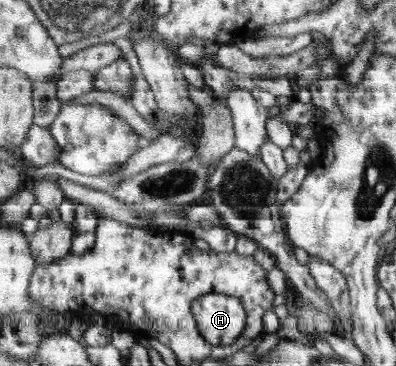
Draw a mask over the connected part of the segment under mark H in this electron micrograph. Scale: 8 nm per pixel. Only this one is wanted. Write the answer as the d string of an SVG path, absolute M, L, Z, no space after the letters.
M207 294L192 304L196 322L205 340L216 347L232 345L248 326L244 302L228 294Z

